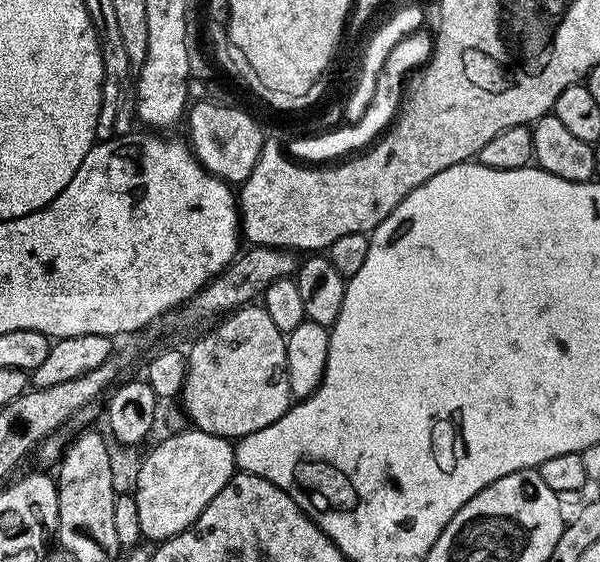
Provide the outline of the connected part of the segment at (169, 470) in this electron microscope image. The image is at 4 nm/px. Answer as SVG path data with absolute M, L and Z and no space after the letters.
M185 428L179 434L174 434L171 438L163 440L159 446L154 446L146 454L146 459L138 466L138 475L134 478L132 493L136 500L136 508L139 509L140 532L143 539L151 538L154 544L167 542L172 536L192 525L216 500L220 488L224 488L234 477L236 467L234 465L234 442L229 438L221 438L215 434L209 434L203 430Z

